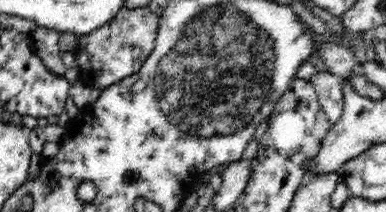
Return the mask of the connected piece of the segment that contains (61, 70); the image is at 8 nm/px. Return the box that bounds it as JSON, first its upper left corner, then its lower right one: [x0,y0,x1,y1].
[32,26,67,76]

